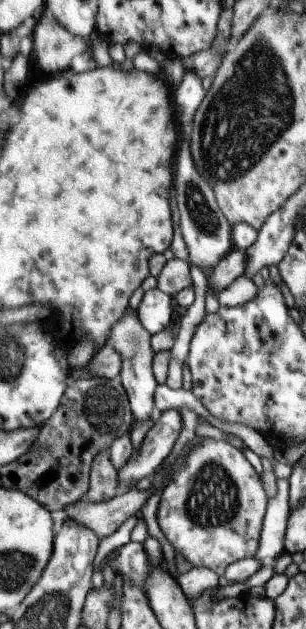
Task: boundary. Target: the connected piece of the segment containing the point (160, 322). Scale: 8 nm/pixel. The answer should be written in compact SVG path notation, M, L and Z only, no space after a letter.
M156 287L143 292L135 310L140 324L151 334L166 328L172 318L171 297Z

